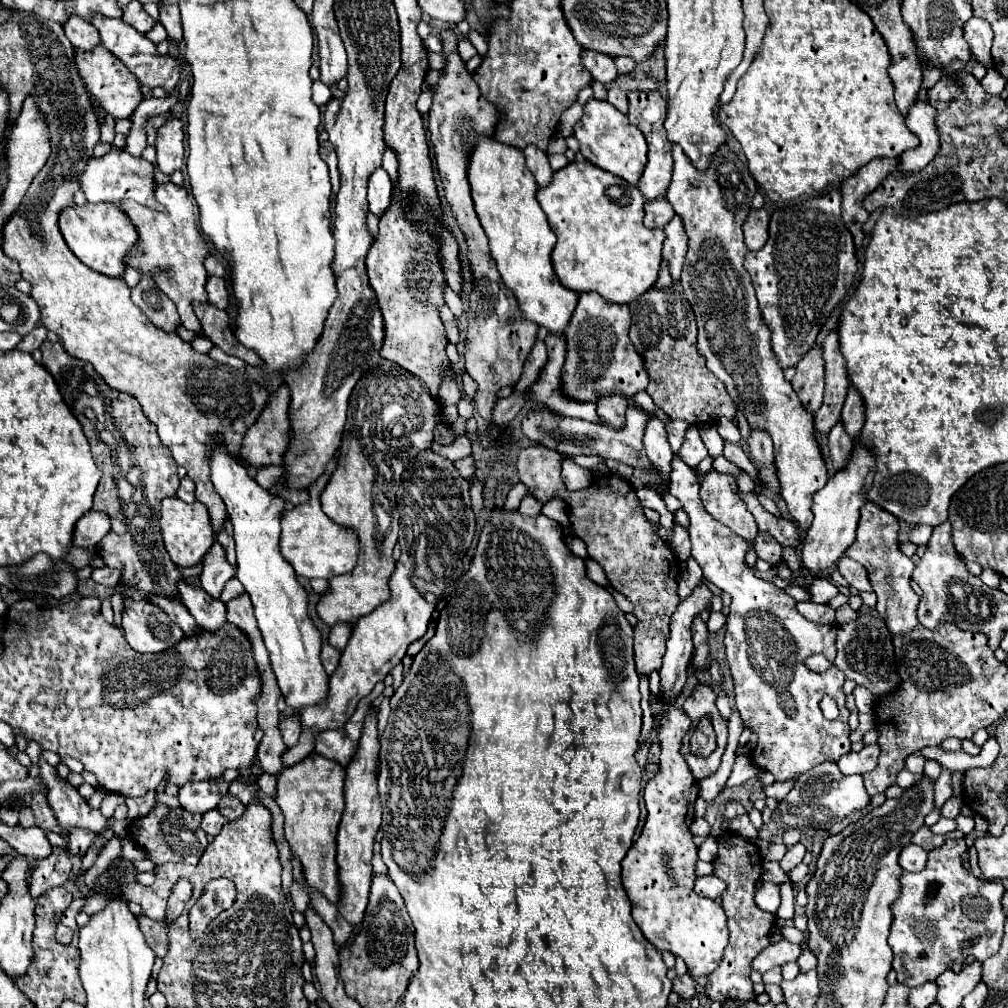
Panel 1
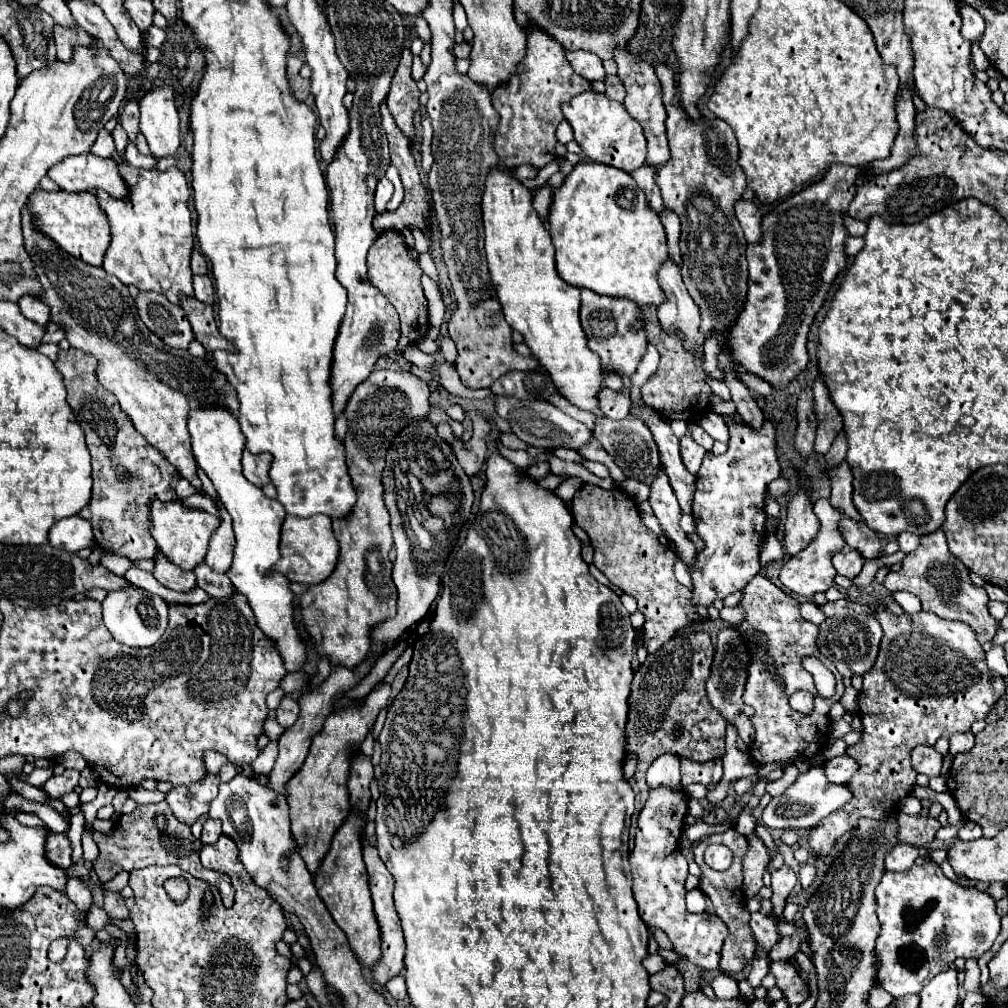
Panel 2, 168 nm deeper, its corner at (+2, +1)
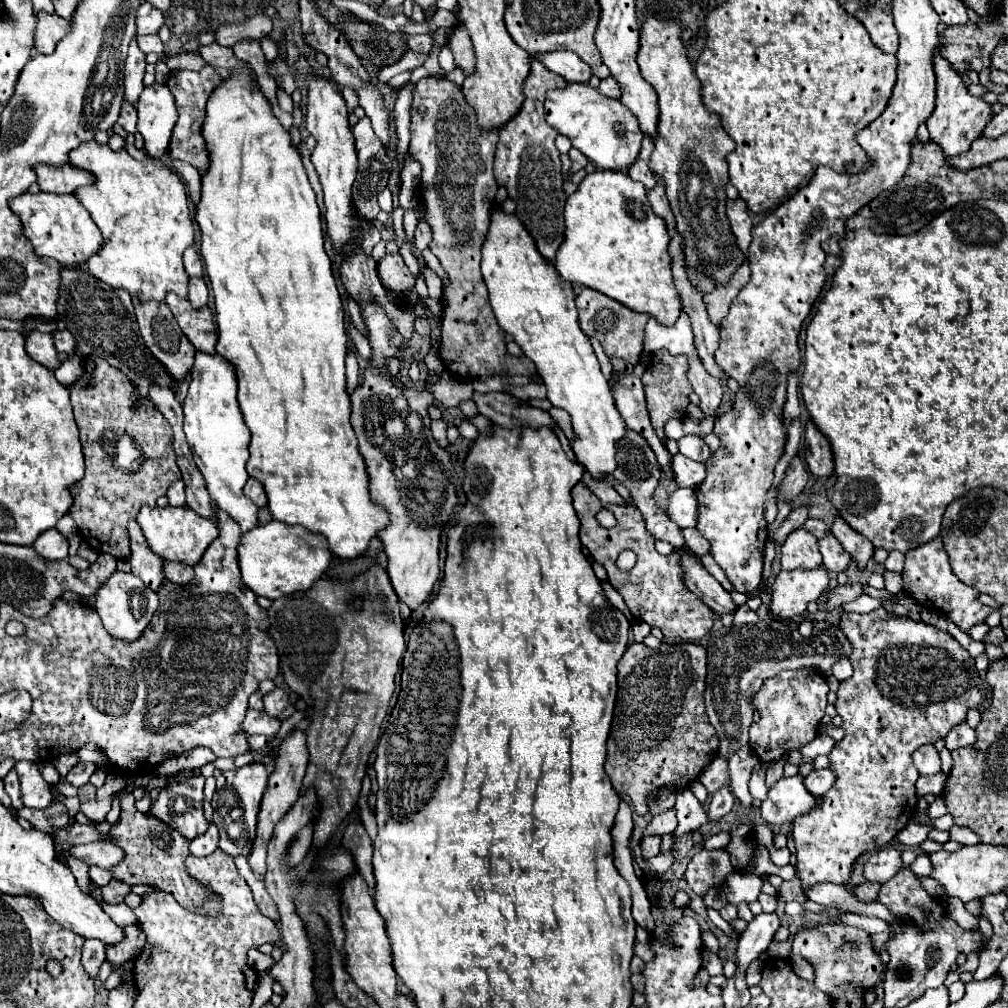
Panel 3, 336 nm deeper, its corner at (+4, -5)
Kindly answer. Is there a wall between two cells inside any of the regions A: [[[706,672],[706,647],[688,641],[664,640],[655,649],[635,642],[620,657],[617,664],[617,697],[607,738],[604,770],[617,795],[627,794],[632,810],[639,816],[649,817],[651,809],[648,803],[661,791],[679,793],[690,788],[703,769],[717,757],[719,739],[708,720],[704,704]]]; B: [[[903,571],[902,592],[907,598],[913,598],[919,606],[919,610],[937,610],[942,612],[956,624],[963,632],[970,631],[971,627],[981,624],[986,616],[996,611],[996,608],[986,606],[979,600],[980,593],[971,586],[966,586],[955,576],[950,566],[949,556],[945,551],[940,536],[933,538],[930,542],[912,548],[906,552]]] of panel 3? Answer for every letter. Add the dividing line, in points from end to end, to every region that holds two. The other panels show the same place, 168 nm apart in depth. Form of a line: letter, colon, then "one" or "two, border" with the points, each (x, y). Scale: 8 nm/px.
A: one
B: one

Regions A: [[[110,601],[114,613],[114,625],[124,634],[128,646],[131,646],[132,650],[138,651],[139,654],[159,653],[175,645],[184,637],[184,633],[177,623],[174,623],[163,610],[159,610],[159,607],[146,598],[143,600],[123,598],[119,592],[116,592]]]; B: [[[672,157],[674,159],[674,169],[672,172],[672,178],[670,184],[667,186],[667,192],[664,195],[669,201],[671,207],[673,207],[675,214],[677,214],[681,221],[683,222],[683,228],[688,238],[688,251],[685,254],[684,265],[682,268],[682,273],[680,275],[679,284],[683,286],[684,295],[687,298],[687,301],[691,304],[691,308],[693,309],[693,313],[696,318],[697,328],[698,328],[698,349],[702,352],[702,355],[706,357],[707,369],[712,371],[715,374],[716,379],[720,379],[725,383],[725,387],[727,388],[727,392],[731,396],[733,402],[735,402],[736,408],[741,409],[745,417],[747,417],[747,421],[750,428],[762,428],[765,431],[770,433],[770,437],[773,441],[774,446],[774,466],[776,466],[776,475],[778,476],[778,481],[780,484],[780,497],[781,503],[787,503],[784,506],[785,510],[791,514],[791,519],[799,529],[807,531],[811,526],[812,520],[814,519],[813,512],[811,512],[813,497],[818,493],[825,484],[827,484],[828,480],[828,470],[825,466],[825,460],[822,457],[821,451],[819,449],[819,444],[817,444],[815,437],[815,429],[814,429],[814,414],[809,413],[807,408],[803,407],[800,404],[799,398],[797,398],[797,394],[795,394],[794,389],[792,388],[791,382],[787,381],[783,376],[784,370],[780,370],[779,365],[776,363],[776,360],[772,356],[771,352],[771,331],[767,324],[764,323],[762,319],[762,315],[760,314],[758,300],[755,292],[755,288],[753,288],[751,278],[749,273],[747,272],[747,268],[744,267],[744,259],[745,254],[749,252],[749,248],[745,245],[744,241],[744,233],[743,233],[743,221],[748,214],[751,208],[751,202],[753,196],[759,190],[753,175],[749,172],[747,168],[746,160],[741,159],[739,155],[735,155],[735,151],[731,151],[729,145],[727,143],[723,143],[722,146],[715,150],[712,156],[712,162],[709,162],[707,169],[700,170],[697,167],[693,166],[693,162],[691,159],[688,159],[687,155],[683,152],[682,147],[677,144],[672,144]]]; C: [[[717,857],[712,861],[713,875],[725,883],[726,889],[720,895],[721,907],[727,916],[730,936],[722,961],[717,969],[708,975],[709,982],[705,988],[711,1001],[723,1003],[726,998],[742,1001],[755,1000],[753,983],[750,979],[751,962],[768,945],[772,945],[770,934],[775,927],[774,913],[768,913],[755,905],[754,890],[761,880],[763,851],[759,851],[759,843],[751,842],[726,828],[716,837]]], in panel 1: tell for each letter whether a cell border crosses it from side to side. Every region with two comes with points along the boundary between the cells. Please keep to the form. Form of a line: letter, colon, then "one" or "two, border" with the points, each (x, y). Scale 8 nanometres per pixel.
A: two, border (124, 598), (120, 621), (120, 628), (123, 632)
B: one
C: one

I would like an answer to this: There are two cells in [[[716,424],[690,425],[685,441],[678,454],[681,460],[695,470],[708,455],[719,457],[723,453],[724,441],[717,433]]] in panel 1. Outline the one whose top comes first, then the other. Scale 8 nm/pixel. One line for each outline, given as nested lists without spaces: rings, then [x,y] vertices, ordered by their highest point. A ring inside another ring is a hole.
[[[702,424],[698,426],[698,431],[703,440],[705,447],[712,457],[719,457],[723,453],[724,441],[721,439],[721,435],[717,433],[716,424]]]
[[[690,425],[687,430],[685,441],[681,449],[678,451],[679,457],[687,466],[695,470],[701,461],[703,461],[710,453],[705,447],[703,440],[698,431],[698,426]]]

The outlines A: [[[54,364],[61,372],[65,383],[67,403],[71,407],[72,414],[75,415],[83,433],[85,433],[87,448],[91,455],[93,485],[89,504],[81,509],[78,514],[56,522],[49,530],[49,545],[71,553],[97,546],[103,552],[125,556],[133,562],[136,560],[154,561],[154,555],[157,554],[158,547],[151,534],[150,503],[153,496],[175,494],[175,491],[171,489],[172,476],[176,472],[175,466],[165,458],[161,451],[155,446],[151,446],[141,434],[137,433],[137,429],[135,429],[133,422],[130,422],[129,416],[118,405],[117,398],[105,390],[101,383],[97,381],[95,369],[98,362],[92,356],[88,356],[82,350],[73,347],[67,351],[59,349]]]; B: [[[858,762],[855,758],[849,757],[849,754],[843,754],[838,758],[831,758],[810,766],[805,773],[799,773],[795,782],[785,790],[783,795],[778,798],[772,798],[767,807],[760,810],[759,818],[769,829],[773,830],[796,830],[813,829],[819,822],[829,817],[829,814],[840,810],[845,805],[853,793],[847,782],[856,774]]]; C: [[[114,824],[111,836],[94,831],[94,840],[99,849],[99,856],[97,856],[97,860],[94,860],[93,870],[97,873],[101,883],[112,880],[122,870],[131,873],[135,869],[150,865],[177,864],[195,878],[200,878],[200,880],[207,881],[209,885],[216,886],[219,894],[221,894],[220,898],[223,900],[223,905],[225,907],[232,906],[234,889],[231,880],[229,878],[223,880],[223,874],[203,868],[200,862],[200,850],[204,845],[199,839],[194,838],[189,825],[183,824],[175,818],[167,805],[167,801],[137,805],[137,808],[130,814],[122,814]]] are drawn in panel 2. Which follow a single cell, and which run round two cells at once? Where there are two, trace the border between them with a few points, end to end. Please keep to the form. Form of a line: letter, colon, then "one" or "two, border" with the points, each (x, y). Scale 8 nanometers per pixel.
A: two, border (78, 514), (91, 524), (93, 543), (95, 545)
B: two, border (824, 762), (825, 776), (830, 781), (845, 783)
C: one

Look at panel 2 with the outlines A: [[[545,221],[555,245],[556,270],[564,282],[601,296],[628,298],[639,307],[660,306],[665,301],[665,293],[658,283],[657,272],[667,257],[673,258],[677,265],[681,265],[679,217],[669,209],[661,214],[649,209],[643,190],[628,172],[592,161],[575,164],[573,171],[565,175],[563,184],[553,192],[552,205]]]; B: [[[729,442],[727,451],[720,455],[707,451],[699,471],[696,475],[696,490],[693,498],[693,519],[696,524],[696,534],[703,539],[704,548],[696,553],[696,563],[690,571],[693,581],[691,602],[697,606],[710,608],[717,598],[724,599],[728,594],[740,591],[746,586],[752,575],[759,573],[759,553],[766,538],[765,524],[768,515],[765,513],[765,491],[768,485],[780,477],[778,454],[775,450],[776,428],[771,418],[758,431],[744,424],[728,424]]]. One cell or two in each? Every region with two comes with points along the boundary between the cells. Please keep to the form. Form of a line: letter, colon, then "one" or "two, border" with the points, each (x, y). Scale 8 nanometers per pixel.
A: two, border (658, 214), (666, 235), (668, 256)
B: one

